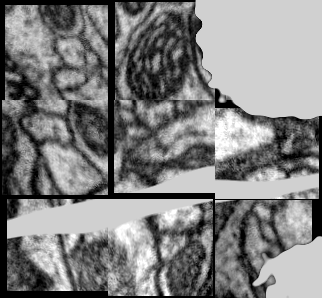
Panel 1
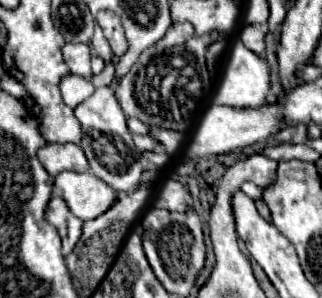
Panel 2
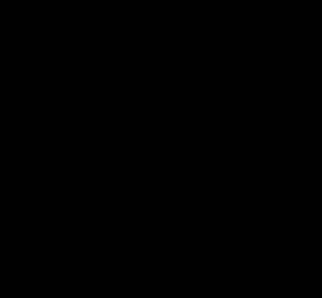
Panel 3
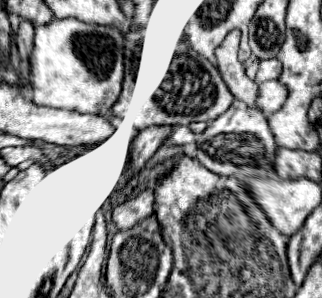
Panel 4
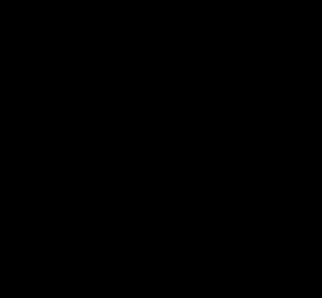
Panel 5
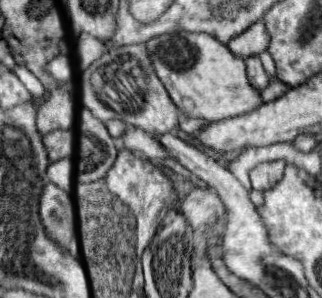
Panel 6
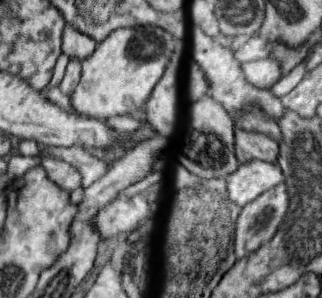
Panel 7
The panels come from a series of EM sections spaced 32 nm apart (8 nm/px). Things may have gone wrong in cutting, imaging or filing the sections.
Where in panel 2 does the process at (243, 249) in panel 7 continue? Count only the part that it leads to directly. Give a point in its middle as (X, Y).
(56, 214)

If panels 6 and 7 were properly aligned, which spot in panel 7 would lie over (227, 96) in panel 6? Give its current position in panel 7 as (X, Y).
(93, 93)

